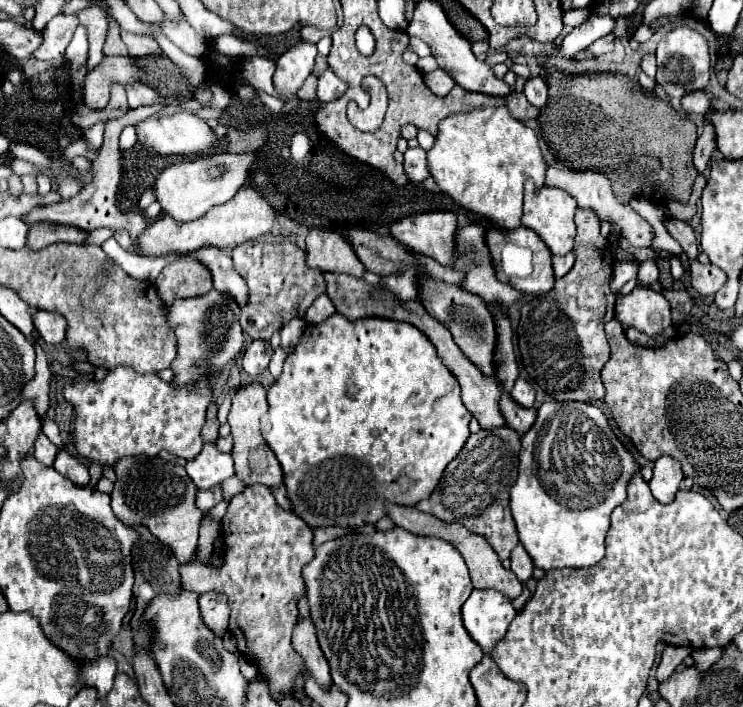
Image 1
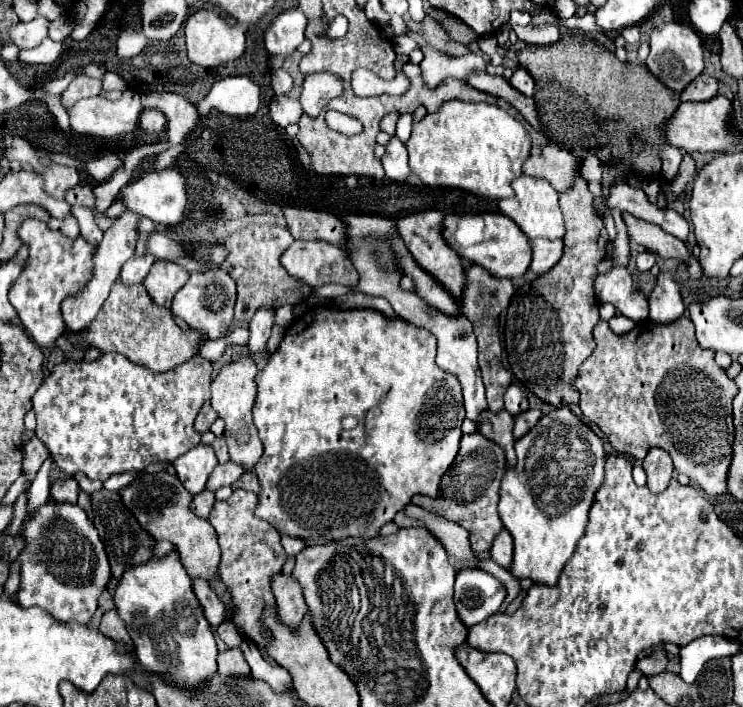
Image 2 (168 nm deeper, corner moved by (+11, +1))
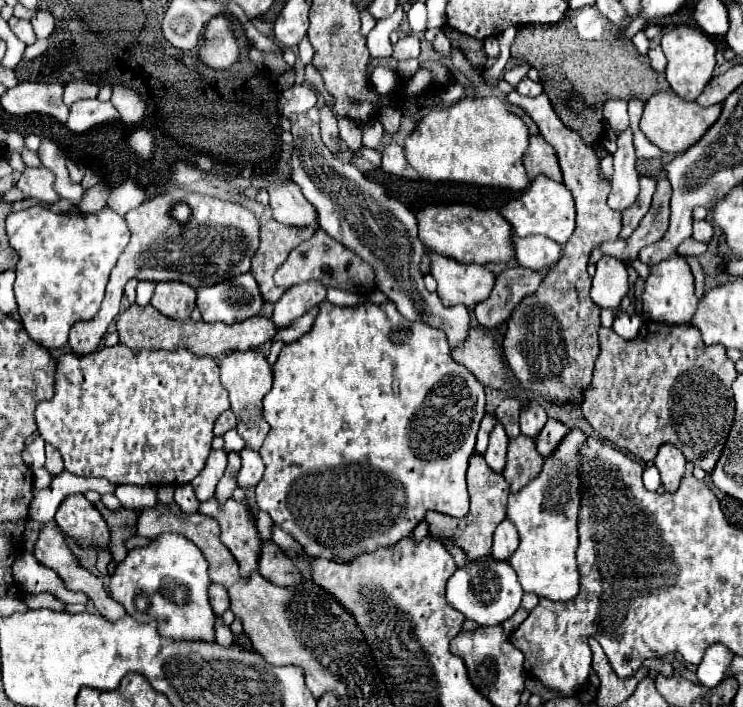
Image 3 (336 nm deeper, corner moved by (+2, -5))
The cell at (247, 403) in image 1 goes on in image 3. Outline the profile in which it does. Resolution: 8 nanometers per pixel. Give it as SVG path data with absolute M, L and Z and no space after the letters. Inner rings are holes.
M232 352L222 358L220 362L220 378L222 386L228 390L230 396L230 410L238 418L238 434L244 438L246 446L258 452L262 448L262 442L268 434L268 422L262 416L262 398L272 388L272 368L266 362L266 358L260 352Z

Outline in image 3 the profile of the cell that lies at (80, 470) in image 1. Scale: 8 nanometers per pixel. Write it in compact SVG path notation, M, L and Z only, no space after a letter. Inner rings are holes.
M84 494L68 496L56 512L56 522L62 532L76 538L80 544L88 544L92 548L108 546L110 532L106 530L106 522Z

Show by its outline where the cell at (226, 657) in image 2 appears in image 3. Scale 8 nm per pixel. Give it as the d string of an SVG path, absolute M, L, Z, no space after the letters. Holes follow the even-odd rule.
M216 618L216 640L218 640L218 644L224 646L224 648L234 646L234 642L236 642L236 640L234 640L234 634L230 632L228 626L224 626L222 618Z

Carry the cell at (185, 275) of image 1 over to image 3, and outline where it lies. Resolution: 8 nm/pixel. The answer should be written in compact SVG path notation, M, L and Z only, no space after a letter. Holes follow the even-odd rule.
M158 282L150 304L168 318L188 320L190 312L194 310L194 302L196 302L196 290L192 290L188 284Z

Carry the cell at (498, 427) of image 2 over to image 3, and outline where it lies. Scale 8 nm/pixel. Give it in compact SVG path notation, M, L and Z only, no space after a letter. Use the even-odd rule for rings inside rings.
M520 434L508 440L508 454L504 466L504 478L510 484L510 492L524 488L534 474L542 468L542 456L534 450L534 440Z

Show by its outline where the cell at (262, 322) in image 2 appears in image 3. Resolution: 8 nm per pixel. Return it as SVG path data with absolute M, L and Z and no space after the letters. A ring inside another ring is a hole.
M302 282L288 288L288 292L274 304L272 322L276 328L288 328L296 318L318 306L326 298L326 288L318 282Z

